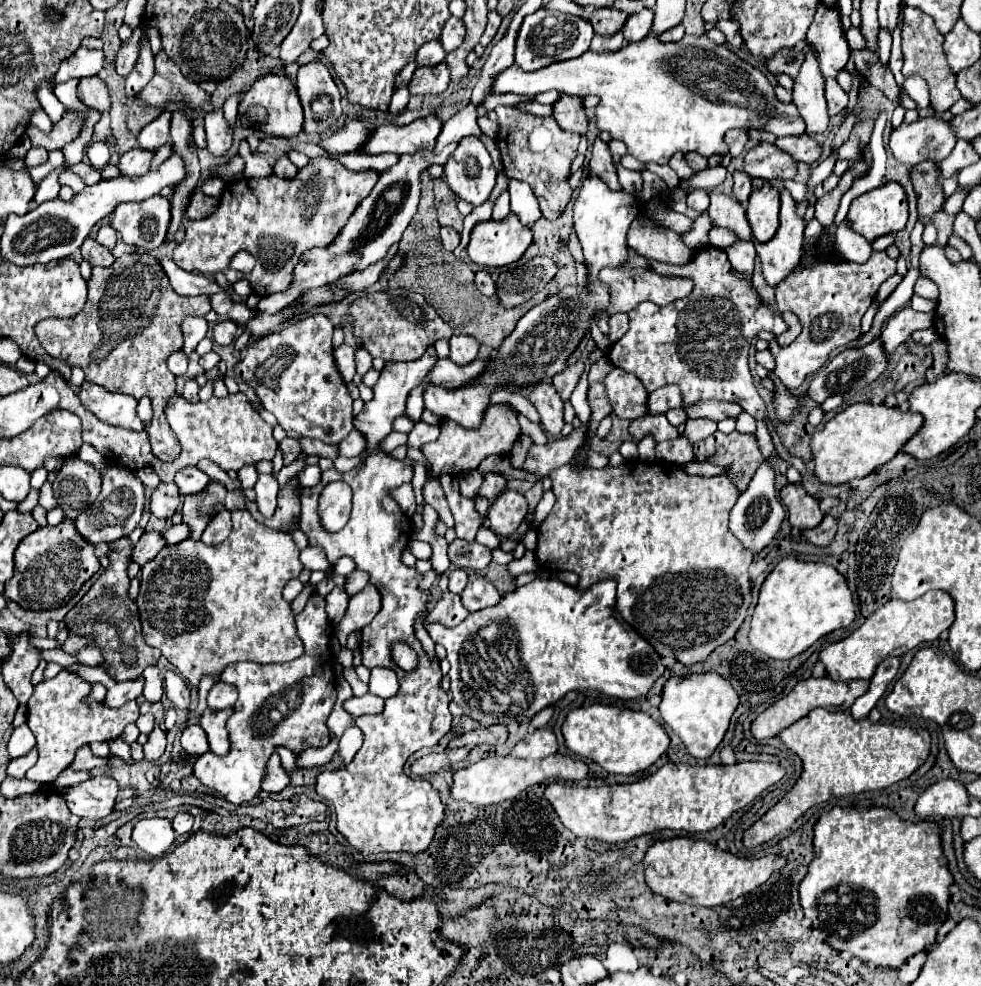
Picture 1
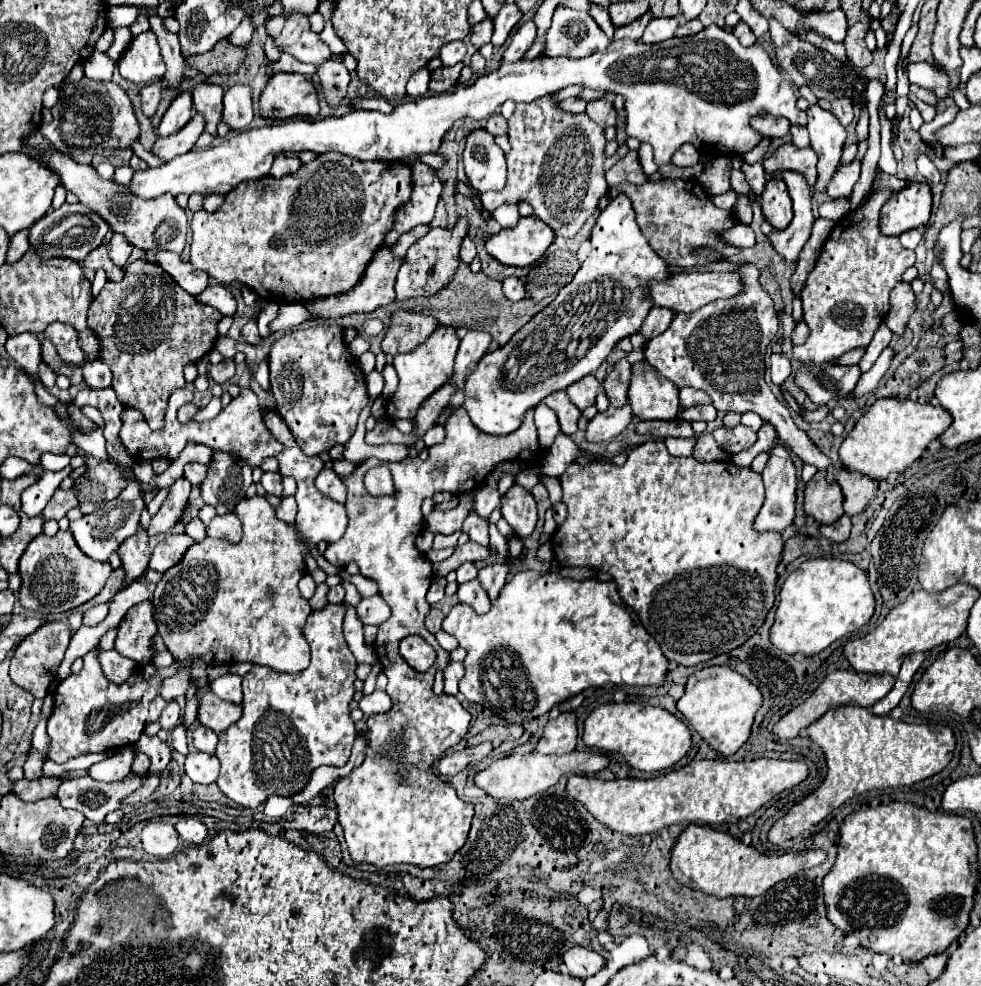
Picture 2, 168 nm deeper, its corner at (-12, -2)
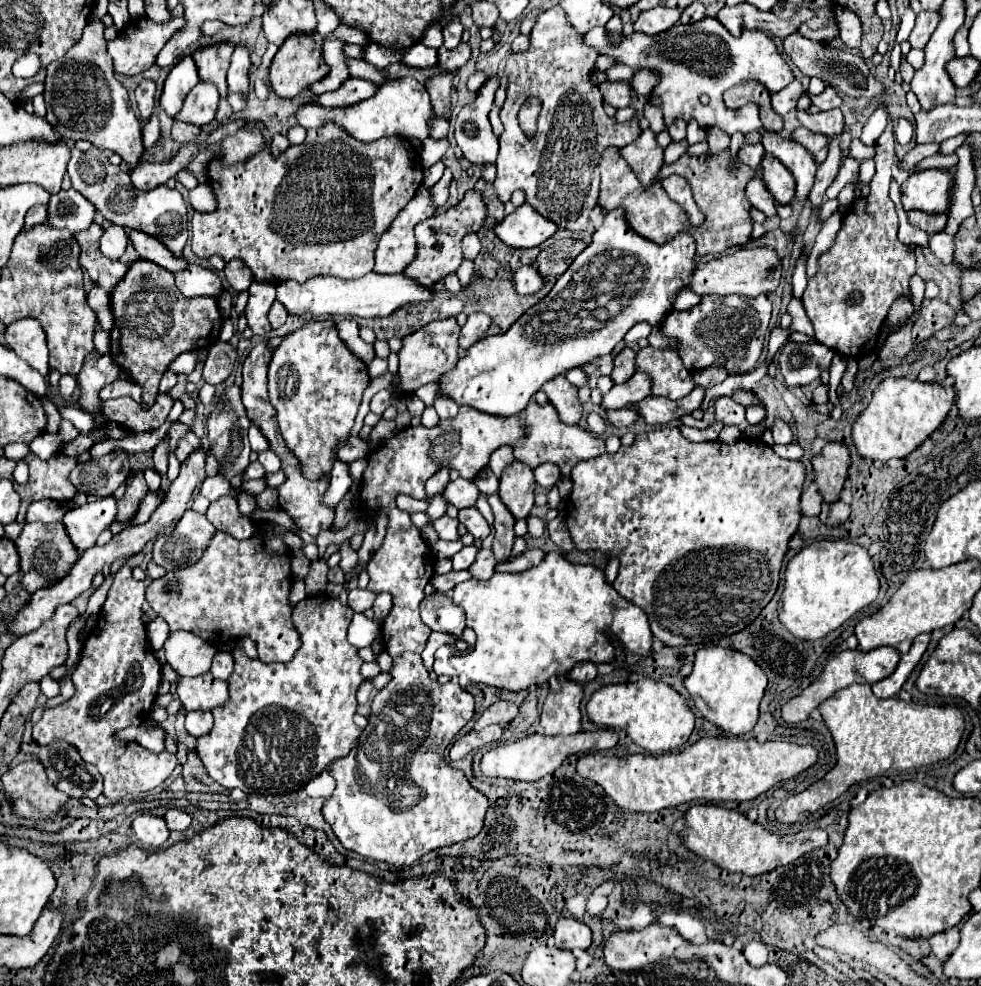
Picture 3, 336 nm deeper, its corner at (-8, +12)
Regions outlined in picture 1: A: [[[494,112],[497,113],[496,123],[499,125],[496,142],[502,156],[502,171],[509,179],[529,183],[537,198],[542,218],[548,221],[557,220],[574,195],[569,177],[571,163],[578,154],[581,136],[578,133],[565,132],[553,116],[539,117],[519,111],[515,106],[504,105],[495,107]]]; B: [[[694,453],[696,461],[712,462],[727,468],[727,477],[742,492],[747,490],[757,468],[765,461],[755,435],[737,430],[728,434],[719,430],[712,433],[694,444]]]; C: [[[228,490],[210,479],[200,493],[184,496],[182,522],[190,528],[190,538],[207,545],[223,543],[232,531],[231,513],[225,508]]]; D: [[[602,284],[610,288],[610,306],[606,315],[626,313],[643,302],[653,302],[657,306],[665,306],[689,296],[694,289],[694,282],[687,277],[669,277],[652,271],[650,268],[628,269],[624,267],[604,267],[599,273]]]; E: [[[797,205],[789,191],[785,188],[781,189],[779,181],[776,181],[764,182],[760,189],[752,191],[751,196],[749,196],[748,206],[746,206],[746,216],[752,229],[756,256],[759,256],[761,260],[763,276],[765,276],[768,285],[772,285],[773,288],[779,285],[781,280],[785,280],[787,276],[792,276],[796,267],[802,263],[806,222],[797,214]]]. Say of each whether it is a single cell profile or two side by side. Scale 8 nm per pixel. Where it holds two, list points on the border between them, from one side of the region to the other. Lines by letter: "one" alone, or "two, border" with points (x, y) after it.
A: one
B: one
C: two, border (224, 508), (206, 524), (199, 537), (200, 539)
D: one
E: two, border (781, 189), (779, 191), (779, 223), (776, 230), (769, 240), (764, 242), (754, 240)

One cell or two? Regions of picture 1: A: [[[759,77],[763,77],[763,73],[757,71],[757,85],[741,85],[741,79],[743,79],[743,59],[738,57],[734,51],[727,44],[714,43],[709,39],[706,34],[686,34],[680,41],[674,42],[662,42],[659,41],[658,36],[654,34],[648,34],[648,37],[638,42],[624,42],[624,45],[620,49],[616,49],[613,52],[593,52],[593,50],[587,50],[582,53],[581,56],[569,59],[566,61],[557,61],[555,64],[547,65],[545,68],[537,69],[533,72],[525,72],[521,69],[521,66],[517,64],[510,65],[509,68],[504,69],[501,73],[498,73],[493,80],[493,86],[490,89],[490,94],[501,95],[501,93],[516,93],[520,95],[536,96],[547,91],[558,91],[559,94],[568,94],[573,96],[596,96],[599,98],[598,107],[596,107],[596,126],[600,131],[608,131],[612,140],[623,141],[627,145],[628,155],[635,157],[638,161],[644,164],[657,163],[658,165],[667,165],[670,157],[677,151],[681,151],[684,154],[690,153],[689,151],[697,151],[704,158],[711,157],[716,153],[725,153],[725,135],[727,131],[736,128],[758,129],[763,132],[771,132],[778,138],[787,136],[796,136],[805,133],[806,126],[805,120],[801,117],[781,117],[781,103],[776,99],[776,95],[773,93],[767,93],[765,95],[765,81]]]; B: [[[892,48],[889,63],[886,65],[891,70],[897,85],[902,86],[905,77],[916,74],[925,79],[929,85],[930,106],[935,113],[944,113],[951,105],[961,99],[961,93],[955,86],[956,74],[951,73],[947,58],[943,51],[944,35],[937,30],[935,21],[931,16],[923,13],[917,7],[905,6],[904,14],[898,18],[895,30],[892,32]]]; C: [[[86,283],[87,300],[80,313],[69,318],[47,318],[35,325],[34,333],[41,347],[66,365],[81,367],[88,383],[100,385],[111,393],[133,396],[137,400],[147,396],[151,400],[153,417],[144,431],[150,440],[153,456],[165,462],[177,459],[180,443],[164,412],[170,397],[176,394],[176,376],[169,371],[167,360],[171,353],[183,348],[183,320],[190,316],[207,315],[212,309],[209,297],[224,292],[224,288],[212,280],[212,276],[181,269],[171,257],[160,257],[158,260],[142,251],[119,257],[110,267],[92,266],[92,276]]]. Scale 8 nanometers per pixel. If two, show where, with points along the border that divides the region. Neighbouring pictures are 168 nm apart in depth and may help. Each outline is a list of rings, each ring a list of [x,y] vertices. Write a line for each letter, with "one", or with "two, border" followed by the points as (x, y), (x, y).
A: one
B: two, border (902, 16), (900, 71), (904, 77)
C: two, border (159, 260), (170, 286), (178, 294), (189, 296), (206, 295), (208, 297)

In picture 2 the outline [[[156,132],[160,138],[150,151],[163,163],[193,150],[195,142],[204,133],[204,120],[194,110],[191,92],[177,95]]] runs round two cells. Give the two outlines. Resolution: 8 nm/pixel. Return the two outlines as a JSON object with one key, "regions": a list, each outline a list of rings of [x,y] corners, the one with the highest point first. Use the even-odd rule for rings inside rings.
{"regions":[[[[179,93],[171,106],[167,108],[160,125],[156,127],[158,136],[164,138],[173,135],[173,133],[178,133],[195,114],[192,93]]],[[[195,114],[178,133],[158,138],[150,151],[163,163],[169,163],[173,158],[192,151],[201,133],[204,133],[204,120],[199,114]]]]}

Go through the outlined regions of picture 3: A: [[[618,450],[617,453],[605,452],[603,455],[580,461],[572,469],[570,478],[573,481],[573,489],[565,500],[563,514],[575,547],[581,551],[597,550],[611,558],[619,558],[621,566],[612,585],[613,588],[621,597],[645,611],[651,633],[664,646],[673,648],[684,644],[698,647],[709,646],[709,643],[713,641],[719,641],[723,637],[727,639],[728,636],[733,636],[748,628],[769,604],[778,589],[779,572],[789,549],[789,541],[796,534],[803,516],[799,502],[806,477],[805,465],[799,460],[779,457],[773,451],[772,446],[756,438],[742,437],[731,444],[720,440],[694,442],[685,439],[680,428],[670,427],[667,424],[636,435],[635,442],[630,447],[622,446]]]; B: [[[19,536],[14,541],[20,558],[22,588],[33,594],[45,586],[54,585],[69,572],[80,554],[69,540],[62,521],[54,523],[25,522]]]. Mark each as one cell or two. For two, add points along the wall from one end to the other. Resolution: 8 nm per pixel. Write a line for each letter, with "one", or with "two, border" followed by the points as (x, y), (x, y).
A: one
B: one

